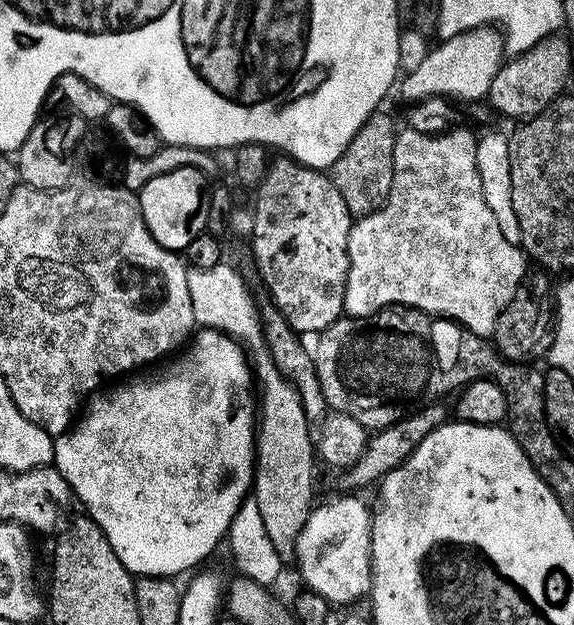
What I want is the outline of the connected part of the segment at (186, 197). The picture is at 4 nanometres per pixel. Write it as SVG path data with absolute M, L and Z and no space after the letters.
M175 168L172 172L158 174L158 178L150 178L146 186L138 193L142 218L150 230L150 234L161 244L163 248L169 248L171 252L183 253L194 242L194 238L205 231L208 226L208 196L206 188L204 192L205 173L193 168Z

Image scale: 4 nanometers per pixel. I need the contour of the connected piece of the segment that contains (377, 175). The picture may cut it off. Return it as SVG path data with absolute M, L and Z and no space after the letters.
M383 112L372 113L328 170L335 189L354 218L376 212L388 200L393 184L393 146L397 131L393 120Z

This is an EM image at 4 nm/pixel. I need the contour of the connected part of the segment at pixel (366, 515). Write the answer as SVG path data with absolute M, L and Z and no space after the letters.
M344 494L341 500L317 503L296 539L294 559L304 579L303 587L317 592L332 606L365 599L372 590L372 514L369 505L356 496Z

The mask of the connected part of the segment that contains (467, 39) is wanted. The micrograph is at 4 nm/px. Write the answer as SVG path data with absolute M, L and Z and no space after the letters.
M492 26L471 28L449 40L440 40L437 45L437 48L436 45L429 47L418 70L403 73L398 84L401 98L412 100L408 102L419 102L431 96L441 96L452 102L483 101L490 90L490 82L494 82L494 74L498 74L500 65L506 60L503 35Z

